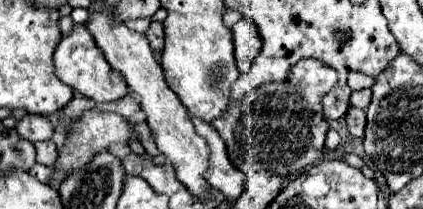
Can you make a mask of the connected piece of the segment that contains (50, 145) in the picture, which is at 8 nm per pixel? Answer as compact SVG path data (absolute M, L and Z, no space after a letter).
M46 140L46 142L34 142L36 146L36 152L38 152L38 162L40 164L52 164L54 158L56 158L56 144L52 140Z

